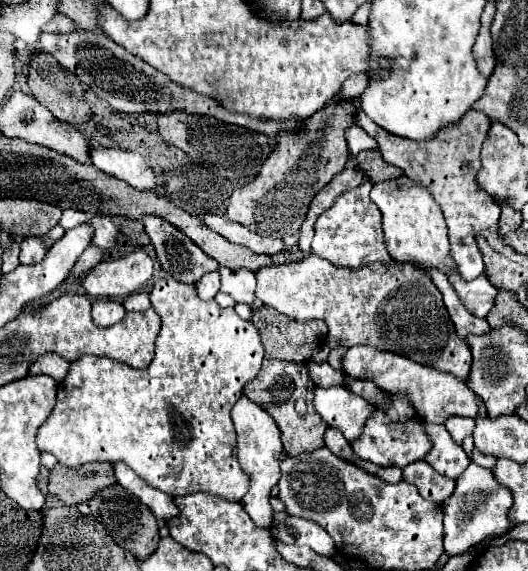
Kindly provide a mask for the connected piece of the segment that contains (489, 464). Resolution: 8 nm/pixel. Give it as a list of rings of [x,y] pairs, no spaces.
[[[473,450],[469,458],[471,458],[471,462],[475,462],[477,466],[487,468],[487,470],[493,470],[493,466],[495,466],[495,462],[497,462],[497,458],[495,458],[495,456],[483,454],[483,452],[479,452],[479,450]]]

